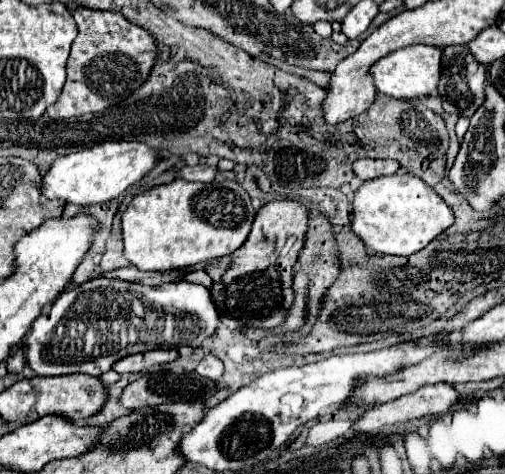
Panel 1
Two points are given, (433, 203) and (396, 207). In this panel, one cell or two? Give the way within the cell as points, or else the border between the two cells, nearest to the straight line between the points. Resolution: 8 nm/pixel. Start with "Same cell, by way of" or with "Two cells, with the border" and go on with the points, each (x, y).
Same cell, by way of (415, 204)

